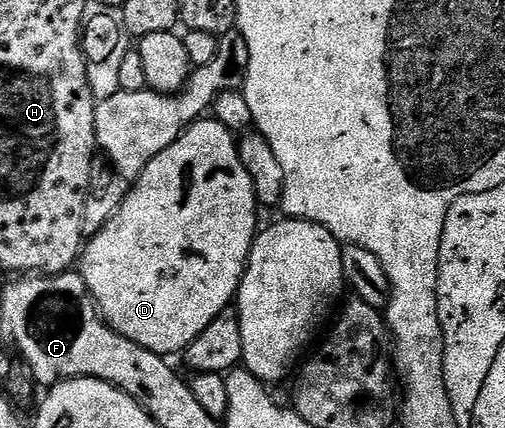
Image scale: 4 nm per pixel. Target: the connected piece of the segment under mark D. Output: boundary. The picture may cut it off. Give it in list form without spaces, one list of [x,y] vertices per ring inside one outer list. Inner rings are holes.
[[[214,118],[196,120],[183,130],[178,140],[173,141],[169,147],[161,150],[161,154],[157,154],[147,163],[134,183],[130,185],[117,214],[113,214],[113,218],[105,222],[103,229],[84,243],[83,251],[77,261],[77,271],[91,292],[91,299],[95,301],[99,315],[106,320],[109,327],[117,330],[117,334],[129,338],[129,342],[137,342],[137,346],[145,346],[145,350],[153,350],[158,356],[167,358],[170,357],[170,352],[182,353],[191,345],[193,338],[197,338],[197,334],[201,334],[201,330],[205,330],[205,326],[209,326],[209,322],[213,322],[213,318],[217,318],[221,310],[232,307],[233,301],[238,297],[239,284],[243,281],[247,259],[257,229],[260,227],[255,208],[257,209],[257,201],[253,190],[253,178],[249,178],[249,170],[241,166],[236,133]]]

